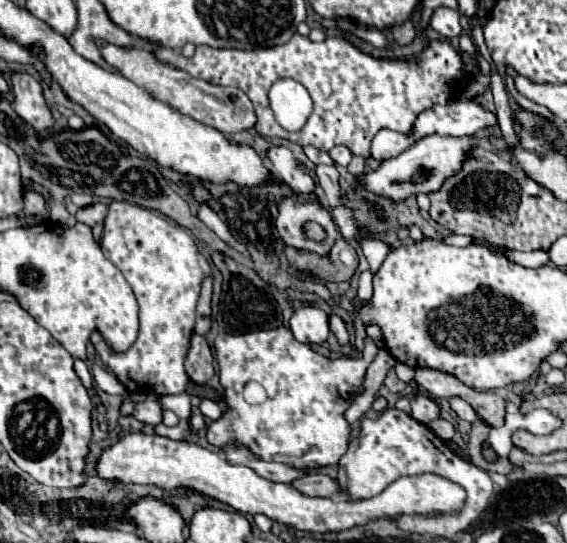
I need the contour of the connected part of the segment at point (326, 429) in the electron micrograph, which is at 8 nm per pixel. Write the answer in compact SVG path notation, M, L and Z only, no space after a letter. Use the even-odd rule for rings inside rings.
M288 326L238 335L220 333L214 350L228 408L222 418L206 428L206 440L212 446L224 450L230 444L240 444L262 460L304 470L338 464L348 450L352 432L344 412L352 404L354 394L362 394L366 368L379 351L368 336L361 358L326 358L308 344L298 342ZM250 380L264 386L268 394L264 404L252 406L242 398L242 390Z

